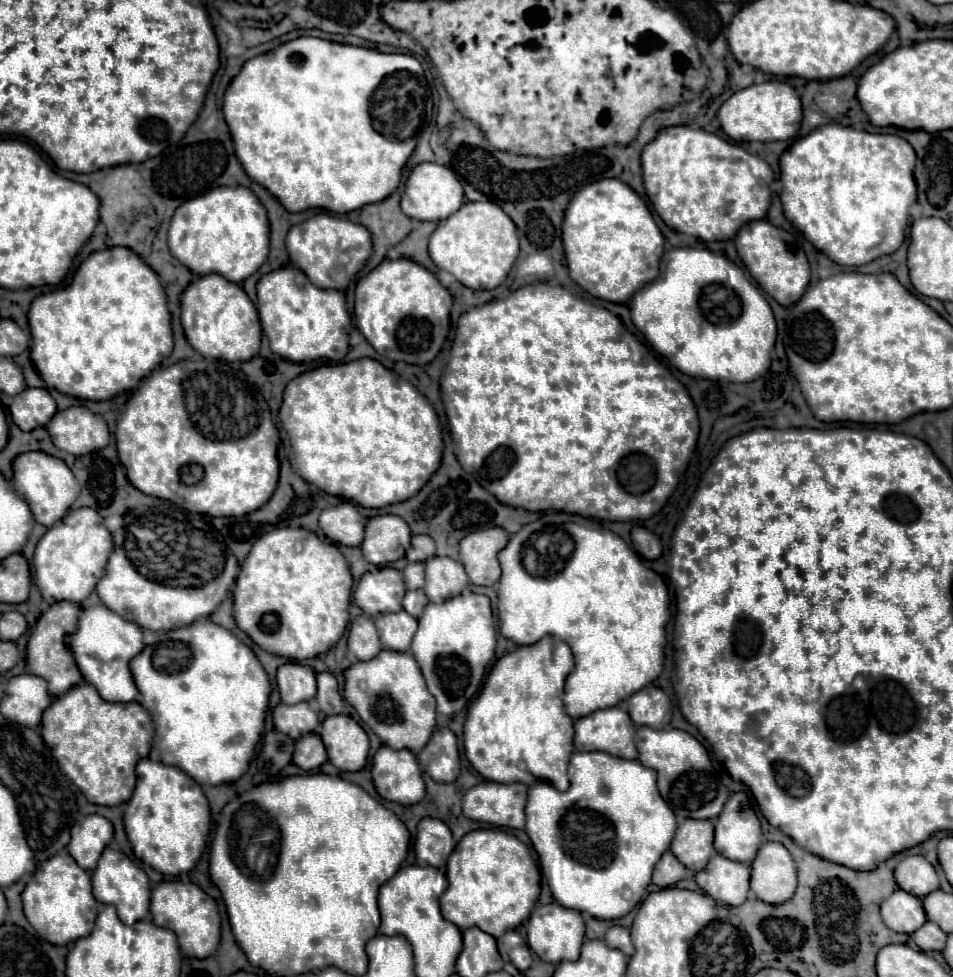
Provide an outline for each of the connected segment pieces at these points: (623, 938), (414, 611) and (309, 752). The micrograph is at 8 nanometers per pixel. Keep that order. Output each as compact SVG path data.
M613 925L607 929L607 935L605 935L605 943L613 949L619 949L623 951L625 955L633 955L633 945L631 945L631 939L629 939L629 931L625 927L619 927L619 925Z
M415 589L415 591L407 591L405 597L403 597L403 609L413 615L413 617L419 617L425 609L425 605L429 603L427 595L423 593L423 589Z
M309 733L309 735L303 735L301 739L297 739L295 751L293 751L293 763L297 767L311 771L311 769L317 769L325 761L327 761L327 753L325 753L325 747L317 733Z

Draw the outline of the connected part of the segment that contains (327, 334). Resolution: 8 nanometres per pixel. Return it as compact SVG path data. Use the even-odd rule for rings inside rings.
M281 267L259 279L257 311L271 351L289 361L341 361L349 349L347 327L351 319L345 307L345 295L337 289L315 287L297 267Z

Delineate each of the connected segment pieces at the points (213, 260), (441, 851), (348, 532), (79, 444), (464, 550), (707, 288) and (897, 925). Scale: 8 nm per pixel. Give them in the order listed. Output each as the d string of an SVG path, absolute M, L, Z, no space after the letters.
M217 187L177 207L169 227L169 249L197 275L219 273L231 283L241 283L267 259L267 211L247 187Z
M425 817L419 821L417 839L415 839L415 855L419 865L431 865L439 869L445 867L453 847L455 843L451 831L441 819Z
M341 503L321 511L319 527L333 543L357 547L363 541L365 521L367 519L351 503Z
M87 407L57 411L57 415L53 415L53 419L47 423L47 431L57 449L73 455L87 455L103 449L109 443L105 419L91 413Z
M501 527L475 531L459 543L461 563L473 585L495 585L501 577L497 553L507 545L509 533Z
M679 247L665 251L665 255L661 257L659 277L637 291L629 307L635 327L647 337L653 349L685 375L691 375L695 379L751 383L765 375L765 371L769 371L771 351L777 335L773 311L761 291L741 271L741 267L733 265L721 255L715 255L709 249Z
M901 889L891 893L881 903L881 917L891 931L907 933L907 935L917 931L927 921L921 901L915 895L909 895L907 891Z

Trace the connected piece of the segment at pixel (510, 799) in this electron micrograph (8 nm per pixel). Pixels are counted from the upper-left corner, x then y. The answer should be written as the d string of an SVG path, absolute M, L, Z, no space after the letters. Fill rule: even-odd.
M479 783L463 795L463 813L473 821L523 829L527 791L523 783Z

